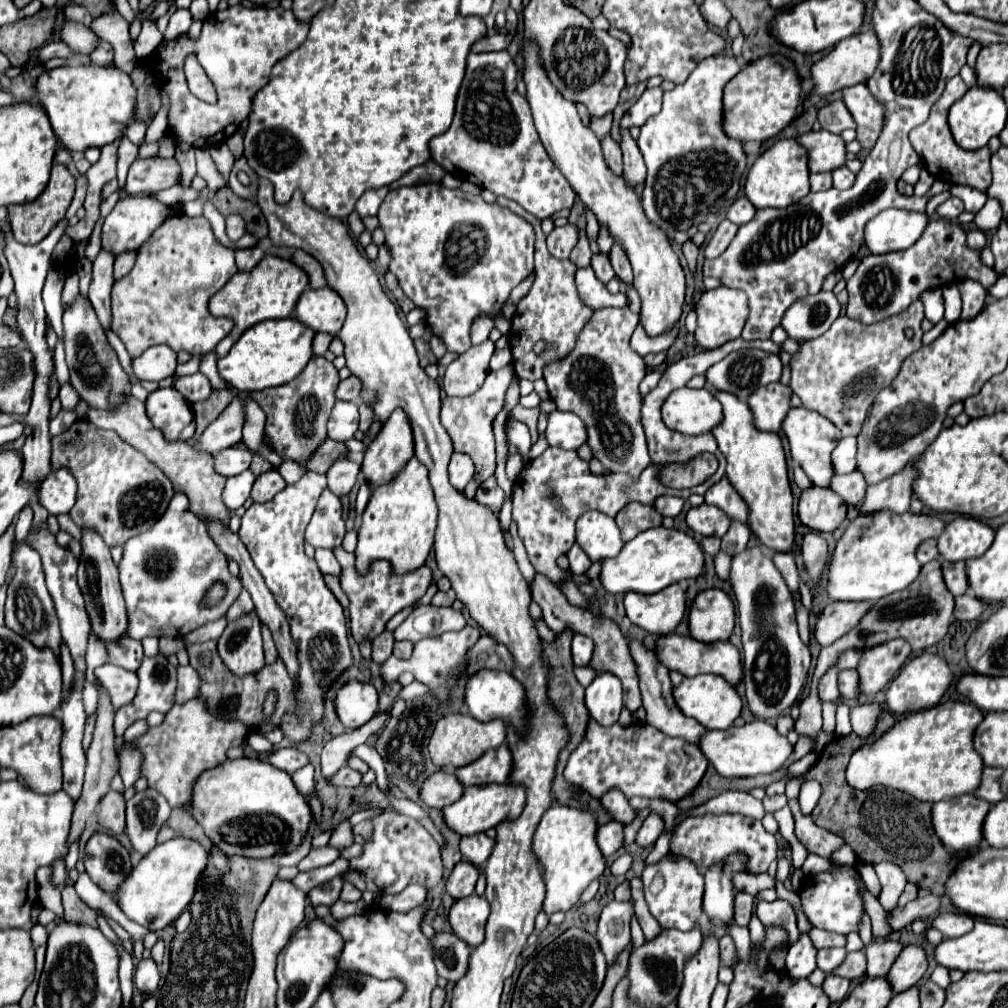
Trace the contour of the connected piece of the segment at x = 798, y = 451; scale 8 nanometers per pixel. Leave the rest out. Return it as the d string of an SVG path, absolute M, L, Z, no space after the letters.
M804 407L790 409L788 417L784 419L782 429L784 429L784 433L786 433L788 441L790 441L792 459L800 463L800 467L806 471L806 475L812 479L814 485L818 485L818 487L830 487L830 481L836 475L834 467L832 467L830 455L836 449L838 441L842 439L840 429L832 421L828 421L826 417L822 417L820 413L804 409Z

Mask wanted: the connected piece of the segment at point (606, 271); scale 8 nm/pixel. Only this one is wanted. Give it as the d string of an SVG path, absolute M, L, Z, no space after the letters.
M594 255L594 257L592 257L592 269L594 269L596 277L598 277L604 285L614 277L608 255Z

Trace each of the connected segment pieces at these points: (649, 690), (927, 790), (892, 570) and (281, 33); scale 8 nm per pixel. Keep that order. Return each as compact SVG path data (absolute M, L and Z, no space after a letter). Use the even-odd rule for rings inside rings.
M630 639L628 641L630 647L630 655L636 663L636 671L638 671L638 679L640 679L640 691L642 691L642 701L644 701L644 709L646 709L646 723L648 725L656 725L656 729L664 731L670 737L680 737L686 739L688 743L696 743L700 739L700 733L704 733L702 725L696 725L696 721L692 721L690 717L684 717L674 705L672 705L672 683L668 677L668 669L658 661L656 651L654 649L646 649L638 639Z
M946 701L932 709L912 713L912 715L896 721L878 741L866 743L860 749L856 749L856 753L852 755L852 759L848 763L846 781L850 787L860 789L860 791L866 791L874 785L892 787L892 789L898 789L902 793L908 793L908 795L912 795L920 801L928 801L928 803L972 793L972 789L976 789L976 781L980 781L980 769L984 769L982 757L972 747L974 729L978 727L978 723L982 719L984 719L984 713L980 709L976 709L970 703L962 703L962 701Z
M880 511L870 515L860 515L850 521L844 535L838 539L838 545L834 549L832 561L830 561L830 581L828 581L828 595L834 601L878 601L894 591L906 589L920 573L922 565L916 559L916 551L924 539L936 539L944 531L946 523L940 517L932 515L914 515L914 513L892 513L892 511Z
M234 5L234 7L228 7L226 11L212 13L204 21L202 35L200 35L198 41L188 39L188 35L180 35L178 39L168 41L166 49L156 49L150 59L156 63L154 67L158 69L158 73L164 77L164 87L170 93L170 99L172 99L168 121L172 123L170 131L172 131L174 139L184 139L192 147L210 147L210 145L222 143L226 139L226 135L232 137L236 133L238 125L242 123L242 119L246 119L250 115L254 95L270 81L272 67L282 57L286 57L288 53L298 49L306 41L306 35L308 35L308 23L298 21L290 11L286 11L282 7L276 7L276 9L246 9L242 5ZM192 53L198 57L198 63L204 65L204 71L210 77L210 81L212 81L212 85L218 93L218 101L214 105L208 105L206 101L198 99L196 95L192 95L188 91L186 77L184 77L184 61Z

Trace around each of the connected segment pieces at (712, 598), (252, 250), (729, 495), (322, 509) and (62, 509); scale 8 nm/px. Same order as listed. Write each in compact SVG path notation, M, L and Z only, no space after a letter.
M706 589L696 595L690 615L688 629L696 641L714 643L724 641L734 629L734 603L722 589Z
M258 245L248 247L248 249L238 249L236 251L236 267L238 267L238 271L250 271L262 257L264 257L264 251Z
M722 477L716 485L712 485L704 497L708 505L722 509L730 519L736 519L740 523L748 521L748 505L726 477Z
M324 489L318 499L312 521L306 529L306 541L314 547L334 549L342 545L344 533L346 527L340 519L340 499L330 489Z
M66 467L52 471L40 485L40 505L46 507L46 511L52 515L68 513L74 505L74 497L76 497L76 479L72 471Z

